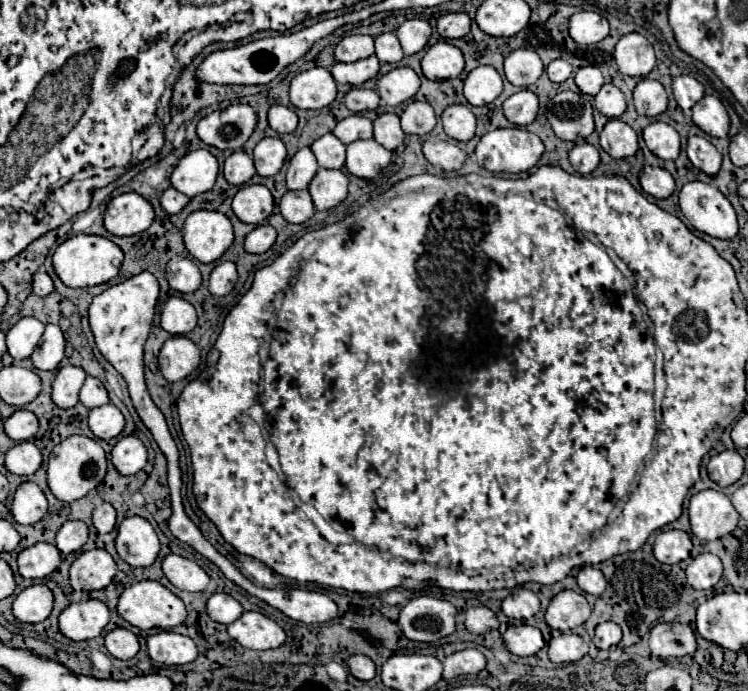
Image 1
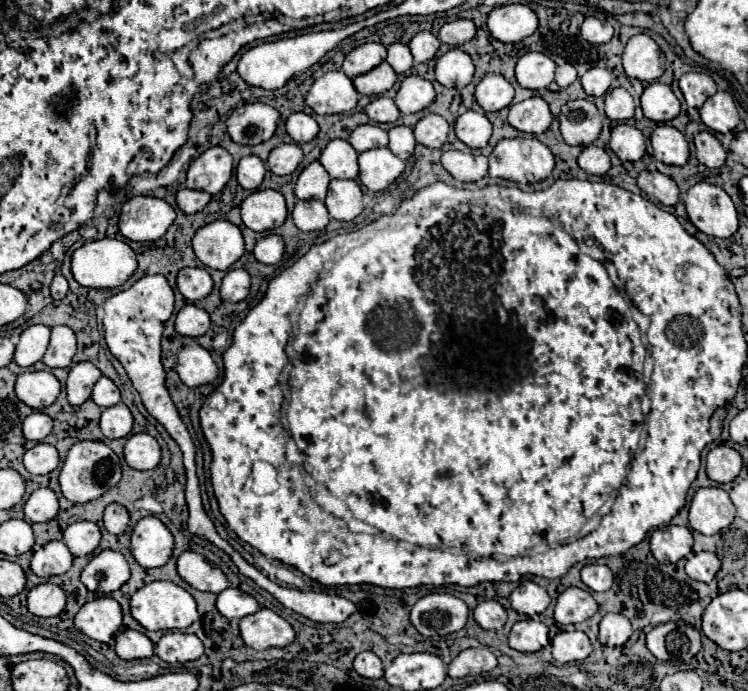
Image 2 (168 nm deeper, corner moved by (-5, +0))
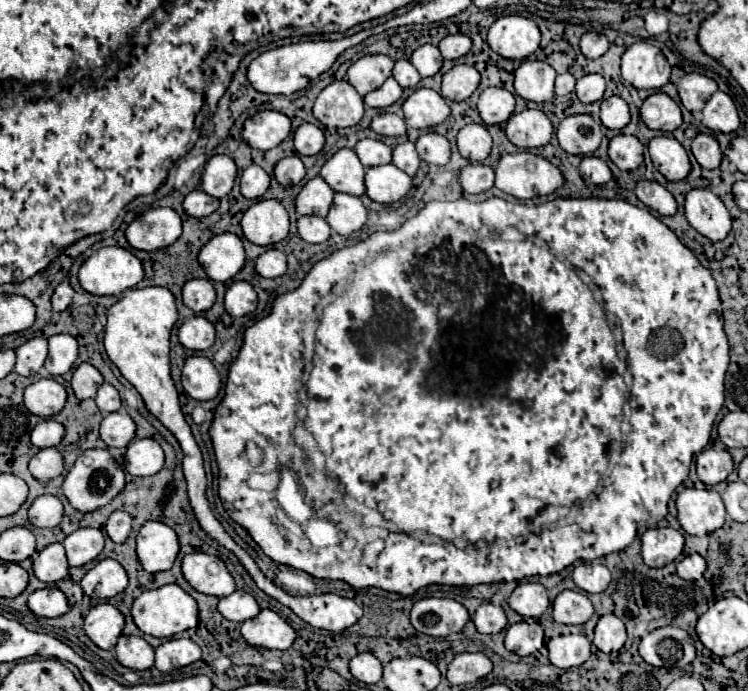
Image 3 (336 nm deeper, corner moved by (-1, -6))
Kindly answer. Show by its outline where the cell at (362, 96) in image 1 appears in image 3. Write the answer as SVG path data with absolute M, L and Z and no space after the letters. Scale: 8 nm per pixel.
M390 112L376 116L370 128L380 136L404 136L406 134L404 120L398 114L390 114Z

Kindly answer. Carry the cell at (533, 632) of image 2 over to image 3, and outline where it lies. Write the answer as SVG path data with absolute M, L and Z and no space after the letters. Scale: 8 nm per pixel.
M522 620L506 630L506 650L516 652L518 656L528 656L544 646L544 632L538 622Z

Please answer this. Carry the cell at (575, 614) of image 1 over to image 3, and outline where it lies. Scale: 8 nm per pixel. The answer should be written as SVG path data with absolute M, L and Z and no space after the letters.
M564 590L556 596L552 604L554 620L560 624L574 624L580 626L588 622L594 614L594 606L588 600L584 592L574 592L574 590Z

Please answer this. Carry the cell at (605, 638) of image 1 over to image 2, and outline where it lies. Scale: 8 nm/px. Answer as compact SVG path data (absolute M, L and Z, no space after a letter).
M606 614L600 622L600 644L604 646L622 646L632 634L630 620L622 614Z

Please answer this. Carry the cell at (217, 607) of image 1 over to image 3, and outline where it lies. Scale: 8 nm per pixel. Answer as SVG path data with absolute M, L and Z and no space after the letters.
M236 590L236 592L232 592L230 596L220 598L218 610L220 610L220 614L222 614L226 620L244 622L244 620L248 620L248 618L254 618L254 616L260 612L260 606L258 606L258 602L256 602L248 592Z

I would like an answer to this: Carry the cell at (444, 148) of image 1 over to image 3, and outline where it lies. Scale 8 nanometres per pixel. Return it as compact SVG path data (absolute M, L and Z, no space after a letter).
M468 164L460 172L460 184L468 194L482 194L494 186L494 170L484 164Z

